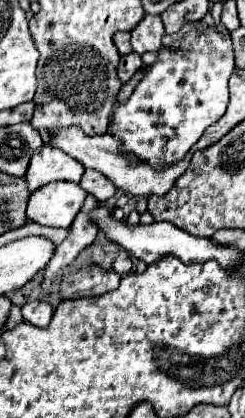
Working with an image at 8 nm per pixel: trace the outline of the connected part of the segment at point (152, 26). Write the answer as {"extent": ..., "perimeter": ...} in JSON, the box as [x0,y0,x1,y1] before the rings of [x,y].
{"extent":[131,16,165,54],"perimeter":[[[147,16],[143,22],[139,22],[135,26],[135,30],[131,32],[131,46],[133,52],[143,54],[149,52],[153,48],[161,48],[161,38],[165,36],[165,28],[159,16]]]}

